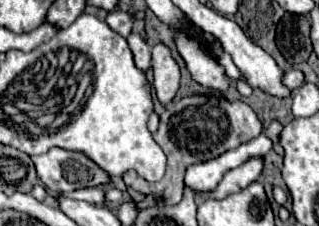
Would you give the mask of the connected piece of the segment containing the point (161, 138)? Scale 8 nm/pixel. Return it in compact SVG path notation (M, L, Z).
M201 95L201 97L177 99L163 111L159 131L153 135L157 145L163 147L163 151L167 155L165 177L157 183L147 183L137 173L127 171L123 175L125 185L133 187L135 191L139 191L143 195L149 195L149 193L163 195L165 203L169 203L169 205L179 203L183 197L183 175L185 175L185 169L189 165L215 159L221 153L231 151L231 149L239 147L241 143L255 139L259 133L261 133L261 121L257 119L255 111L249 105L245 105L243 101L229 103L227 99L223 99L219 95L211 95L211 97Z

